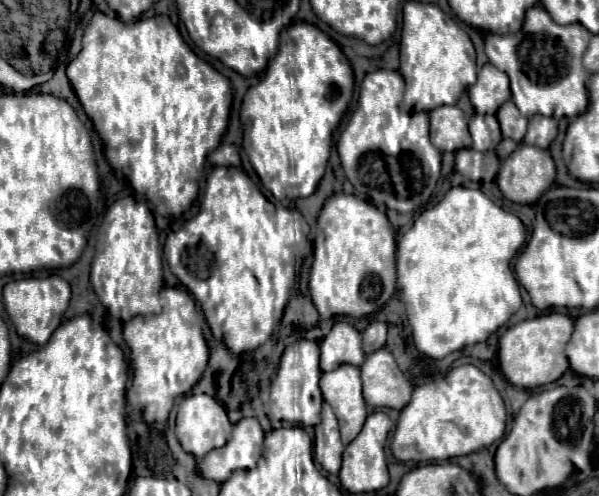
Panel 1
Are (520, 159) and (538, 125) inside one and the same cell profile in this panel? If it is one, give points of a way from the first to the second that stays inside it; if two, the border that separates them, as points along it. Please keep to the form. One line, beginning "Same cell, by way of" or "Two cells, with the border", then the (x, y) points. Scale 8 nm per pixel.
Two cells, with the border (522, 143), (538, 146), (542, 149), (548, 149)

